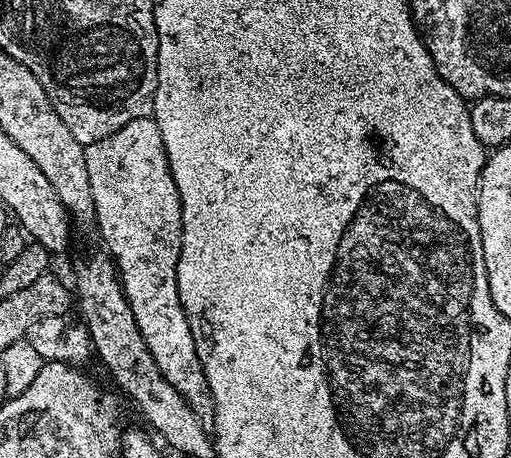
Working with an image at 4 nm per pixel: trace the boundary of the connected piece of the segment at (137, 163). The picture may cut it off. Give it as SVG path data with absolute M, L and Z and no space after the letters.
M152 116L140 117L119 127L119 131L86 145L85 162L91 183L95 229L101 232L106 245L104 248L113 258L121 289L125 292L143 343L147 345L147 351L153 356L167 383L171 383L171 387L179 391L179 395L203 424L212 426L211 387L207 387L207 375L203 375L203 367L195 351L195 339L191 339L191 327L187 327L187 315L179 303L177 268L181 254L181 200L175 187L175 179L171 175L167 151L163 147L163 135L157 122Z

